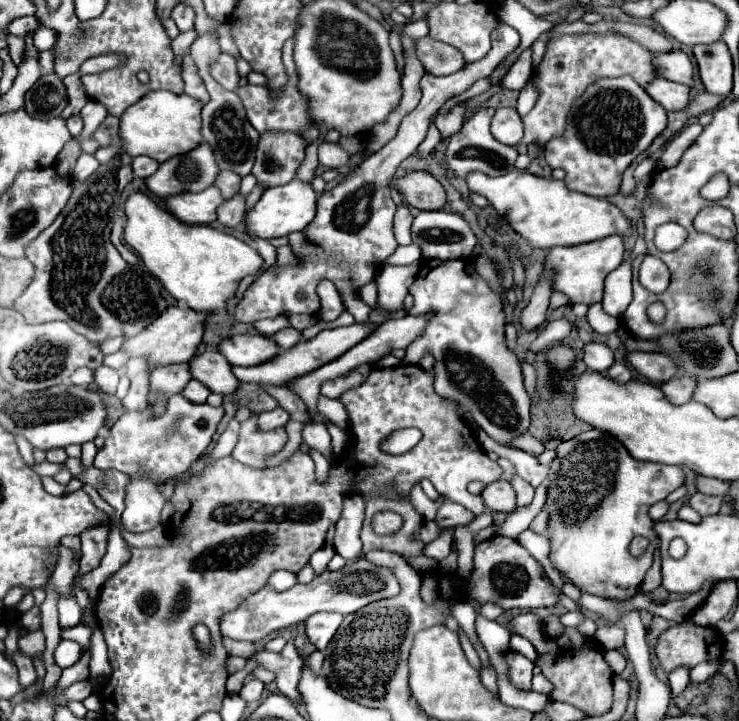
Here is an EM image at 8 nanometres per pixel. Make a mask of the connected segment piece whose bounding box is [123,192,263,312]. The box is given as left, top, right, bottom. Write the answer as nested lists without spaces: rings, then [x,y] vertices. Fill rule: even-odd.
[[[143,192],[127,198],[125,214],[125,242],[141,256],[147,270],[161,280],[167,292],[175,300],[185,300],[189,308],[207,312],[225,310],[225,300],[235,294],[239,282],[249,274],[257,274],[263,264],[259,252],[243,240],[211,226],[185,224]]]

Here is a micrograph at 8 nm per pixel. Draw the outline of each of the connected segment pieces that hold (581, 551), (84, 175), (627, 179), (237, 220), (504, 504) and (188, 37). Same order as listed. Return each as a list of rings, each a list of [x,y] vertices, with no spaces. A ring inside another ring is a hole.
[[[591,428],[591,430],[579,434],[579,436],[571,438],[571,440],[567,440],[567,442],[561,442],[559,448],[557,448],[557,458],[553,460],[551,472],[549,472],[549,478],[547,478],[549,496],[547,496],[547,506],[545,506],[545,508],[549,510],[549,528],[553,530],[553,536],[551,536],[551,562],[553,562],[553,566],[565,576],[565,580],[571,580],[571,582],[573,582],[575,586],[579,586],[583,592],[589,592],[589,594],[595,594],[595,596],[605,596],[605,598],[611,598],[611,600],[623,600],[623,598],[627,600],[627,598],[631,598],[631,596],[637,592],[637,588],[639,588],[641,580],[645,578],[647,570],[651,568],[651,564],[653,564],[653,552],[655,552],[655,548],[659,546],[659,540],[657,540],[657,536],[655,536],[655,532],[653,532],[653,520],[649,518],[647,512],[649,512],[649,508],[651,508],[655,502],[663,500],[669,492],[677,490],[677,488],[683,484],[683,480],[685,480],[685,474],[683,474],[683,470],[681,470],[679,466],[657,464],[657,462],[639,462],[639,460],[635,460],[635,458],[627,452],[627,448],[625,448],[619,440],[615,440],[613,434],[607,434],[607,432],[603,432],[603,430],[597,430],[597,428]],[[635,536],[643,536],[643,538],[649,540],[649,548],[647,548],[647,552],[645,552],[641,558],[633,558],[633,556],[629,554],[629,544],[631,544],[631,540],[633,540]]]
[[[82,153],[76,162],[74,168],[74,176],[78,181],[85,181],[99,167],[100,163],[97,159],[88,153]]]
[[[629,166],[629,168],[625,170],[625,174],[623,174],[621,194],[631,194],[631,192],[635,190],[635,186],[637,186],[637,182],[635,182],[635,178],[633,178],[633,168],[635,168],[635,166]]]
[[[241,194],[233,196],[219,208],[219,222],[229,228],[239,228],[245,216],[245,198]]]
[[[497,480],[495,484],[485,486],[481,496],[483,496],[483,502],[487,504],[487,508],[491,508],[491,510],[499,510],[499,512],[515,512],[517,510],[515,490],[507,480]]]
[[[195,30],[191,32],[181,32],[173,42],[171,42],[171,48],[173,48],[173,54],[175,54],[175,64],[181,64],[181,56],[191,48],[193,40],[195,40]]]

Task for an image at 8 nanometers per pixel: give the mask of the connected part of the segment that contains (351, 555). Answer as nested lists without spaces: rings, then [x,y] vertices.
[[[349,494],[343,500],[343,516],[337,522],[333,546],[338,554],[346,560],[357,559],[362,553],[362,541],[359,530],[363,526],[363,496]]]

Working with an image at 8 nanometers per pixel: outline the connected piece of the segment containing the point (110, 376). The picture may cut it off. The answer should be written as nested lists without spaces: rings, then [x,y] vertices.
[[[101,366],[99,370],[95,370],[95,384],[99,386],[101,392],[105,392],[105,394],[115,394],[117,382],[119,382],[119,372],[117,372],[115,368]]]

